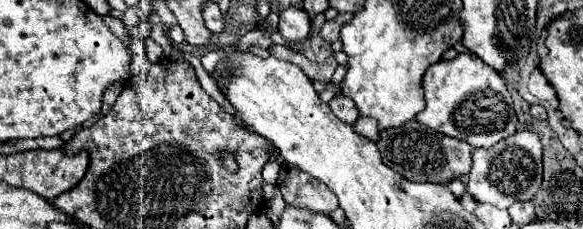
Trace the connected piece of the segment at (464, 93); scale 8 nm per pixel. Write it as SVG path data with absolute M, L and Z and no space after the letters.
M471 52L429 66L423 78L423 88L427 106L417 114L417 120L435 132L465 140L475 148L491 148L499 140L517 132L513 98L503 78Z

